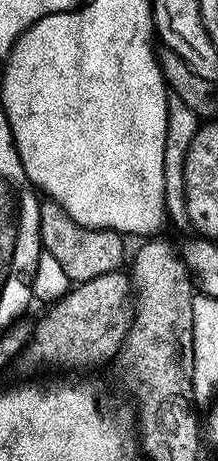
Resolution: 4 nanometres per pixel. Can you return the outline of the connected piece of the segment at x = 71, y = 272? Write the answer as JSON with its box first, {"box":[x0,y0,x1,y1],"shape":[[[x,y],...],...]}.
{"box":[39,202,124,284],"shape":[[[43,202],[39,205],[39,243],[42,251],[53,254],[61,270],[65,270],[75,284],[84,284],[93,278],[101,278],[101,274],[120,271],[124,267],[123,240],[124,237],[111,228],[81,226],[57,203]]]}

